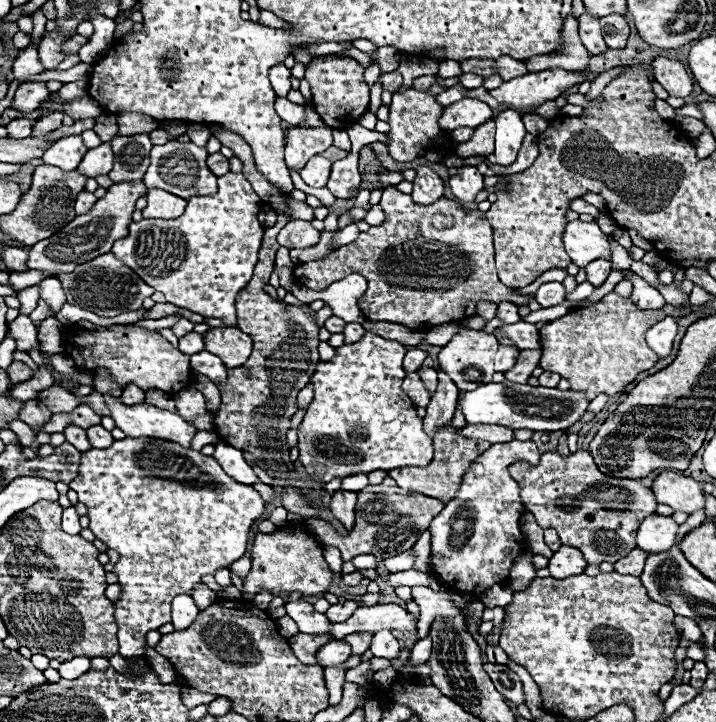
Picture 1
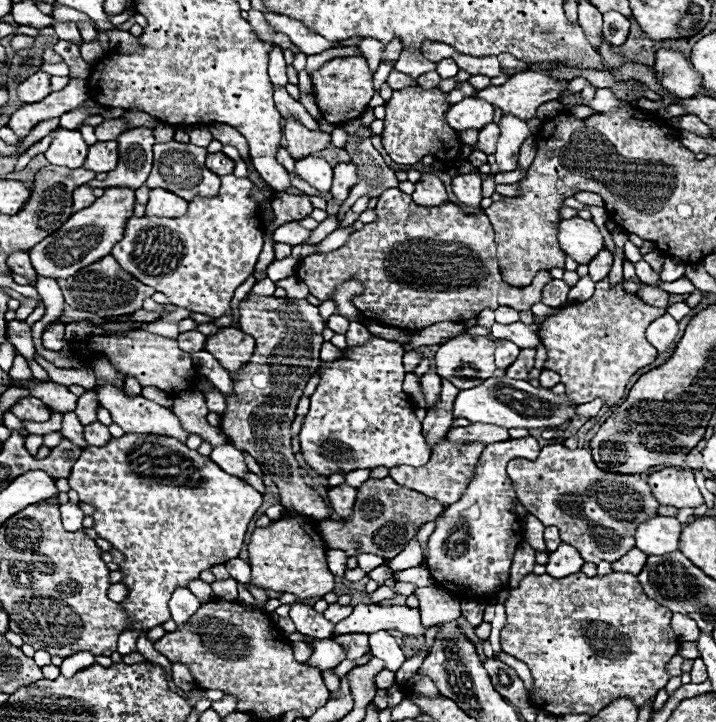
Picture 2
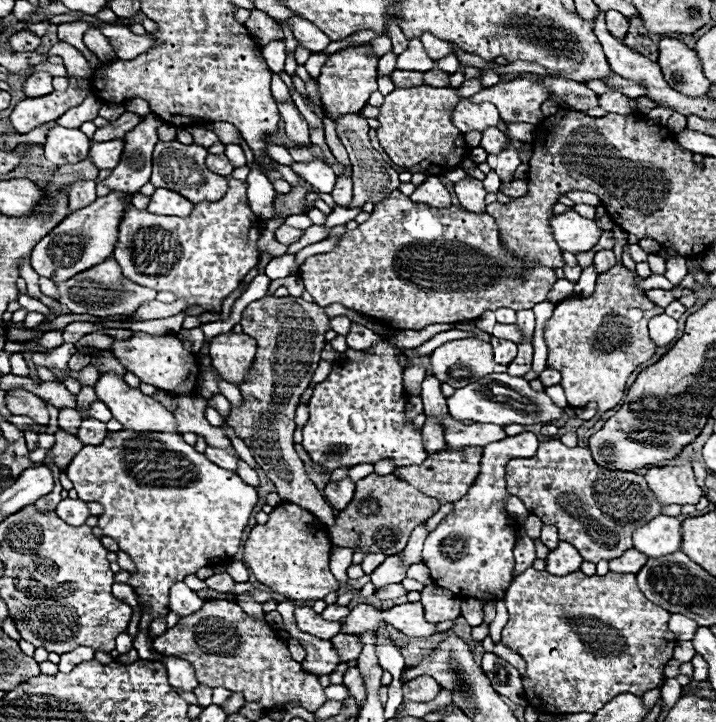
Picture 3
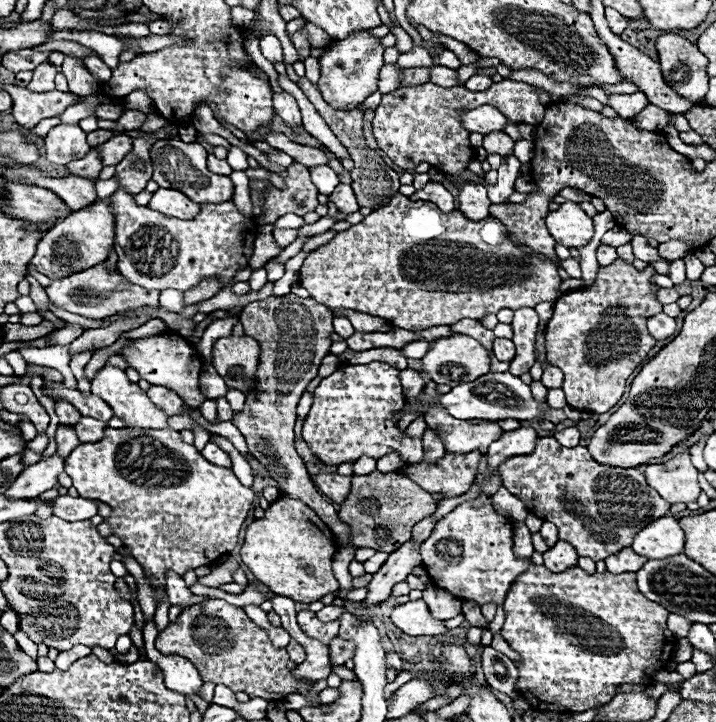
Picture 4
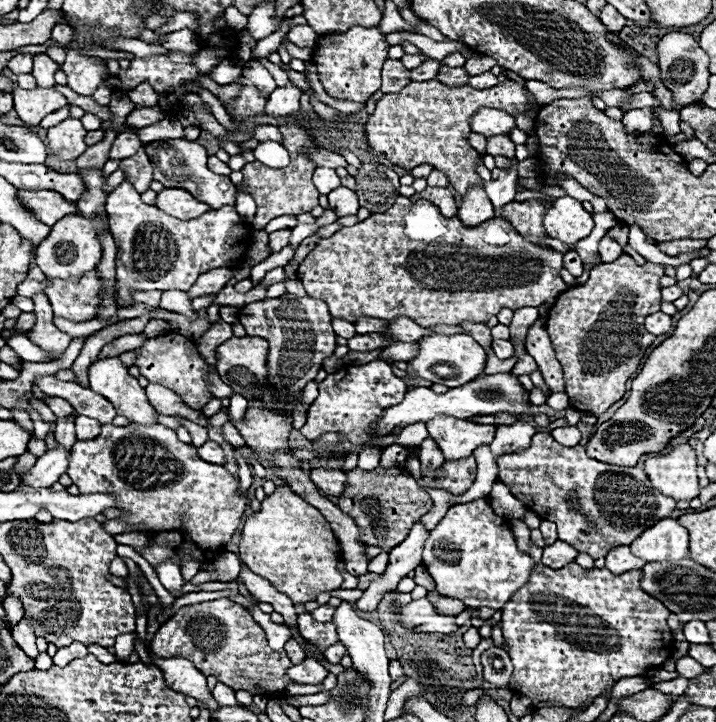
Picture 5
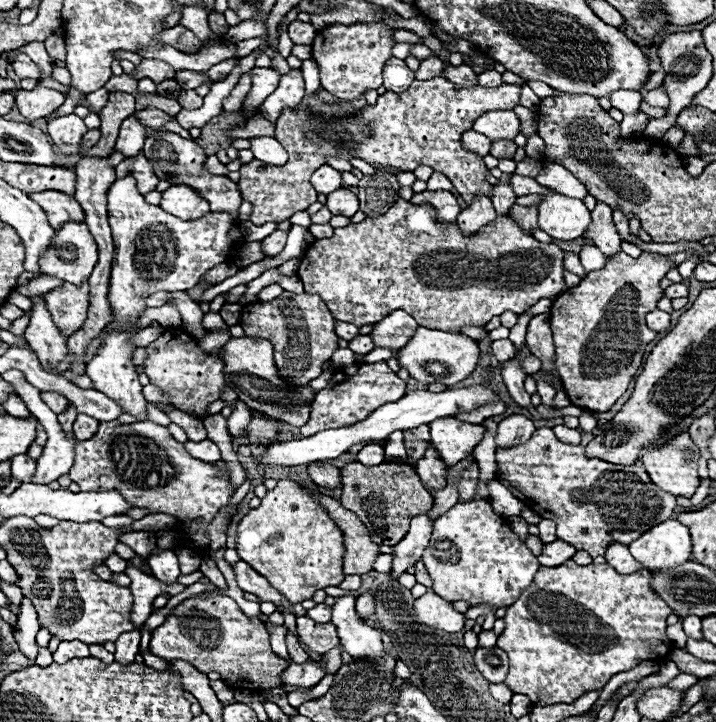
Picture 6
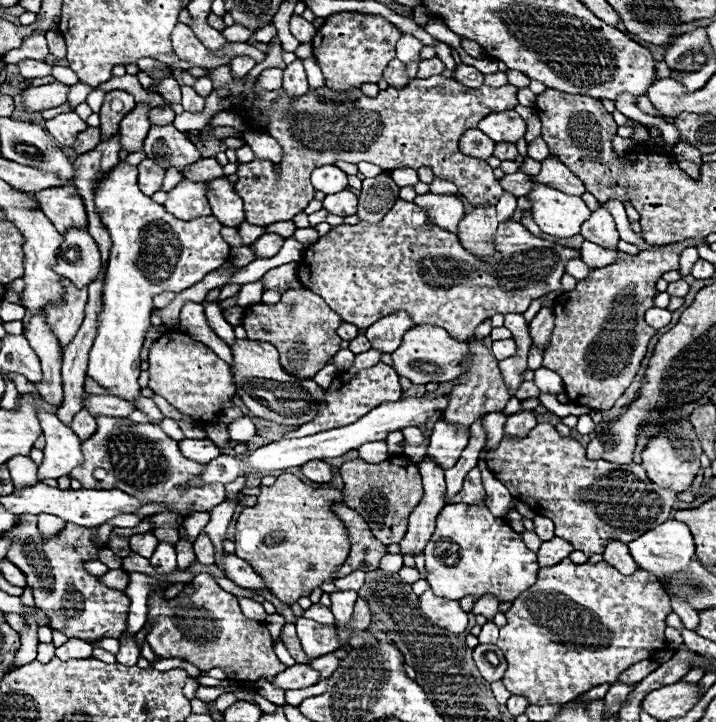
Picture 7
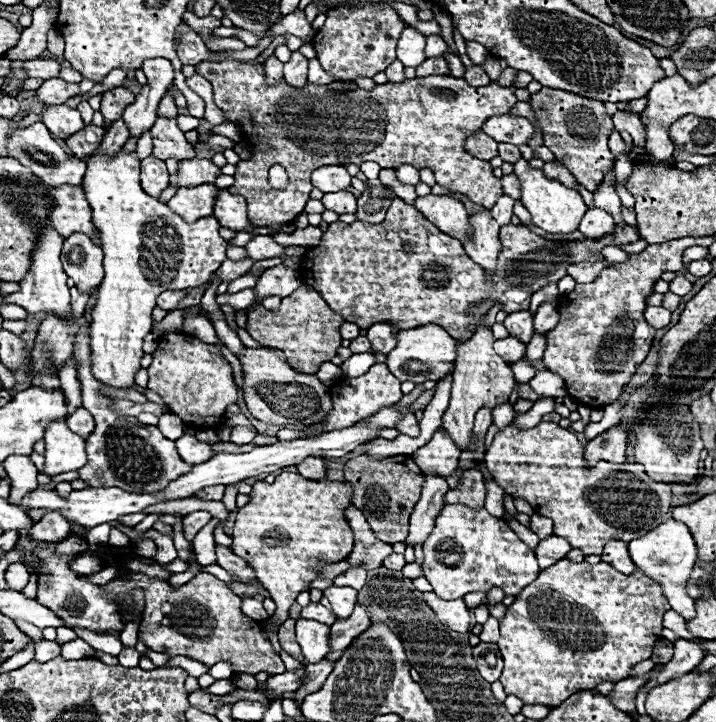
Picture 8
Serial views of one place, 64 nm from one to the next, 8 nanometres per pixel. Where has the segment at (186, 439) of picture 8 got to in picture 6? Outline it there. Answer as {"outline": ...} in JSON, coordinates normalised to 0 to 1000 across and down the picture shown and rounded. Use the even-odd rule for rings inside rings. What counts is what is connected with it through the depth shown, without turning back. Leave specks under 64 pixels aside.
{"outline":[[[263,609],[263,612],[257,612],[257,620],[263,623],[263,629],[265,629],[268,634],[277,634],[277,637],[291,640],[291,643],[307,637],[307,623],[304,623],[304,618],[302,618],[299,612],[293,612],[293,609],[282,609],[282,612],[265,612],[265,609]]]}

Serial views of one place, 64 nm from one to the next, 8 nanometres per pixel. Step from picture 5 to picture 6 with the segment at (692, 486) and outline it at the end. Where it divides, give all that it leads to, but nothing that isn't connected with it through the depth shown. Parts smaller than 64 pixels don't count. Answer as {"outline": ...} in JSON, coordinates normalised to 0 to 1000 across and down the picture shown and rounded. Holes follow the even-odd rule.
{"outline":[[[950,598],[933,612],[899,629],[899,648],[908,665],[941,687],[964,690],[975,676],[978,623],[961,598]]]}

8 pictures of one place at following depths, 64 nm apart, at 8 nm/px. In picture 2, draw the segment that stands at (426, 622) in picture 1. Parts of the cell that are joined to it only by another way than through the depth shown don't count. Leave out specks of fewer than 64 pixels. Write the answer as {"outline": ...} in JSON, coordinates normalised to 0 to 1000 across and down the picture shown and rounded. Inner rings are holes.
{"outline":[[[595,812],[578,817],[587,831],[587,848],[589,848],[589,864],[606,867],[620,864],[642,856],[642,828],[634,825],[628,817],[620,817],[617,812]]]}

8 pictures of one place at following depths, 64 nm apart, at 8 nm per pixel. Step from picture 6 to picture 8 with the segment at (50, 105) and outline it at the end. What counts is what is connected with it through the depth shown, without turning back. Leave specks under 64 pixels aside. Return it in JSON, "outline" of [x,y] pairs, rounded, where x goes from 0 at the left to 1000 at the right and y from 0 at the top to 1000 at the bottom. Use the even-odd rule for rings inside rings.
{"outline":[[[70,108],[53,122],[53,139],[59,139],[61,144],[89,144],[92,139],[103,136],[109,125],[109,116],[89,114],[84,108]]]}

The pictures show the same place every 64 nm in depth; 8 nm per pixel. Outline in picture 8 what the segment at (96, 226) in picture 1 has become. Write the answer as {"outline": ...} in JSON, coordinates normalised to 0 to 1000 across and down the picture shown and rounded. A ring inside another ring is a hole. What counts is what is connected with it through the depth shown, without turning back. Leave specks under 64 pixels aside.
{"outline":[[[101,324],[89,332],[87,368],[115,407],[128,407],[145,388],[142,343],[117,324]]]}

